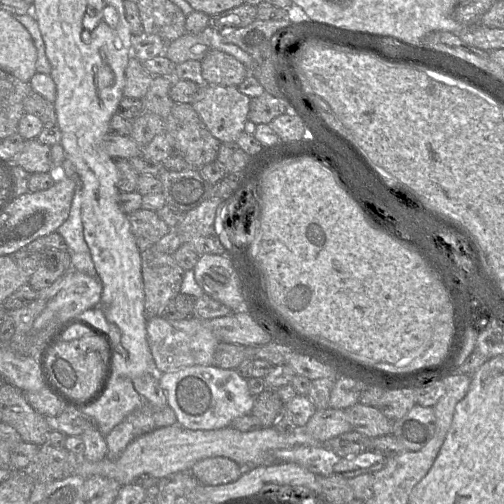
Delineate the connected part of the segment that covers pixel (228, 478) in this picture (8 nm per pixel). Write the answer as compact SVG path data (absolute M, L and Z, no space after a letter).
M224 457L206 458L191 468L191 474L202 484L217 486L237 481L244 468Z

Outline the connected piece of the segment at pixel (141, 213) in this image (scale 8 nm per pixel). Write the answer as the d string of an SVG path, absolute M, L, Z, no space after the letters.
M139 209L128 215L132 234L142 252L154 246L170 231L170 227L151 210Z

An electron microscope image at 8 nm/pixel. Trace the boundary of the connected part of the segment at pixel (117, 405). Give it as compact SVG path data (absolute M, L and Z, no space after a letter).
M112 376L102 398L82 411L92 417L103 436L107 436L129 415L144 408L145 402L135 390L132 380Z

